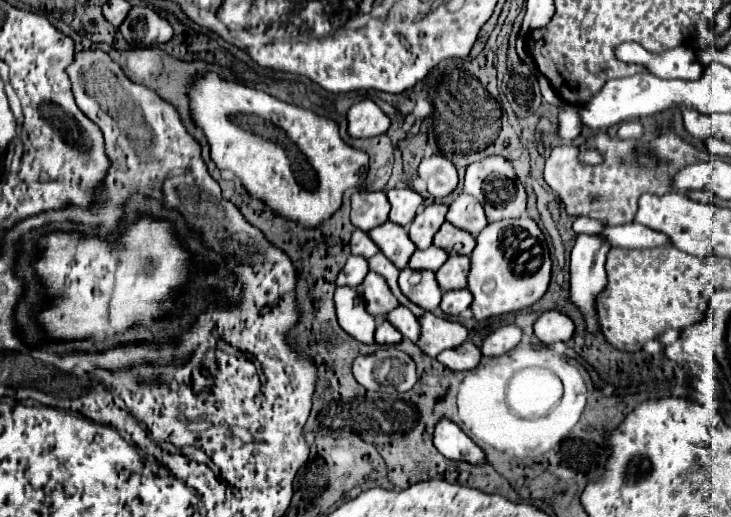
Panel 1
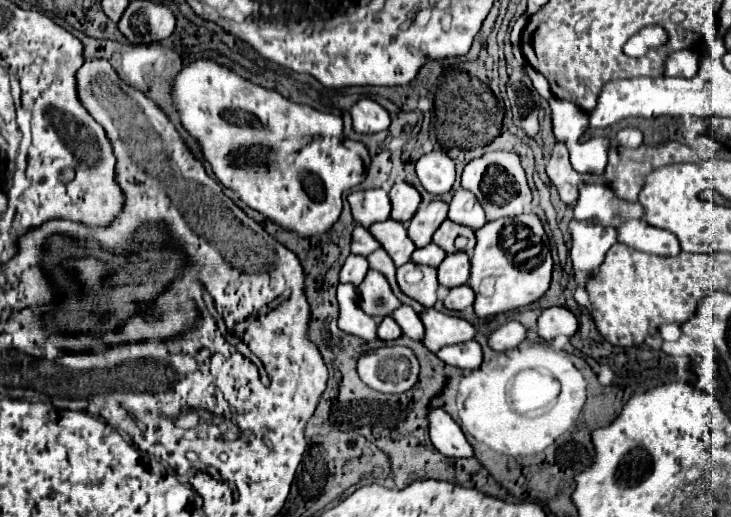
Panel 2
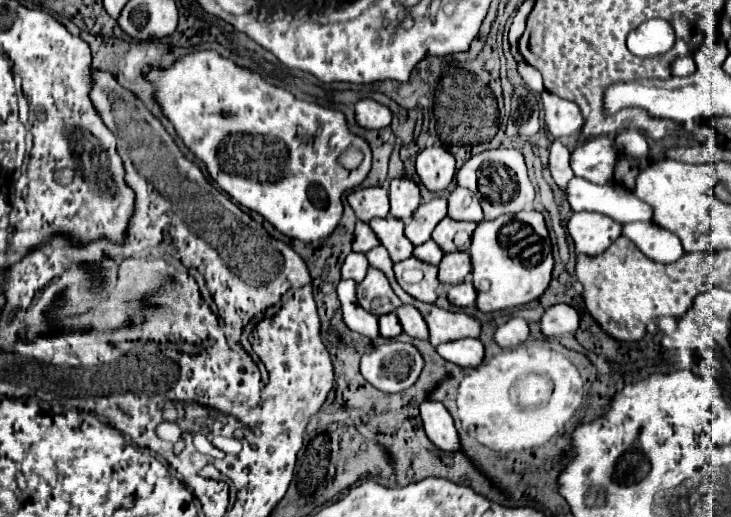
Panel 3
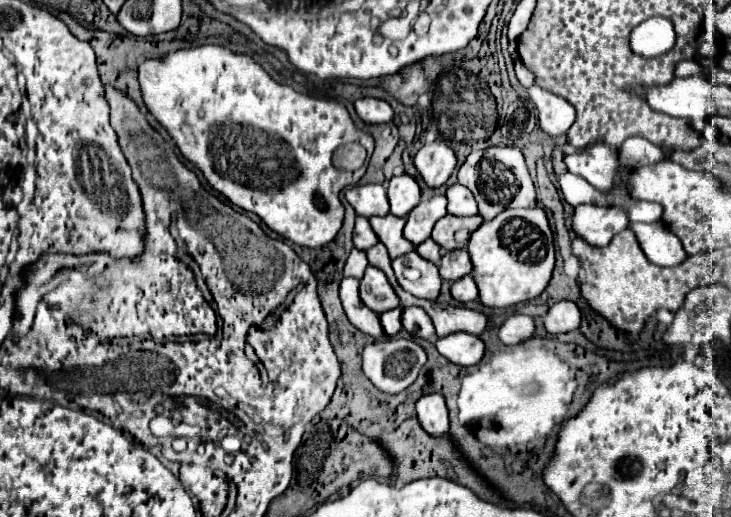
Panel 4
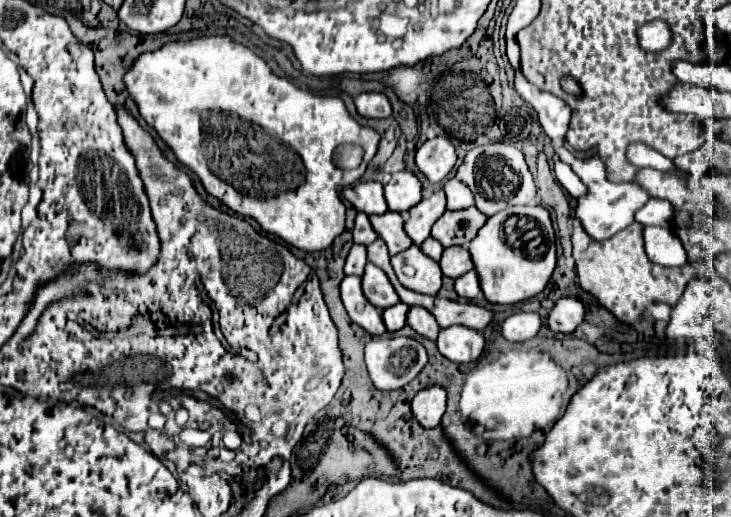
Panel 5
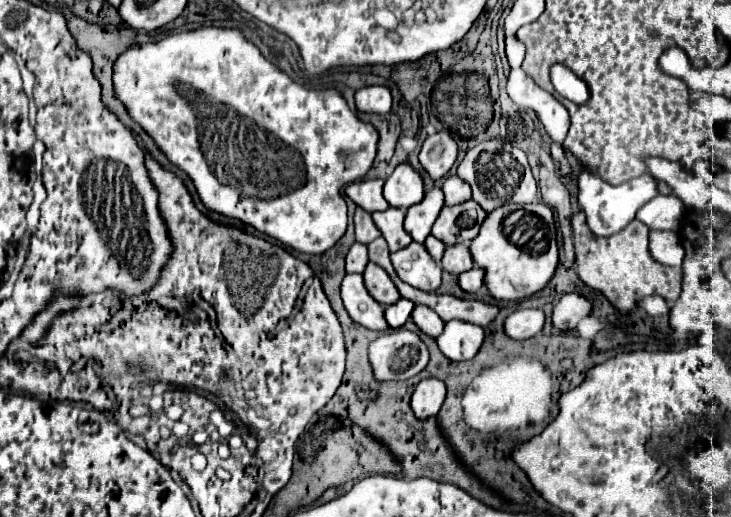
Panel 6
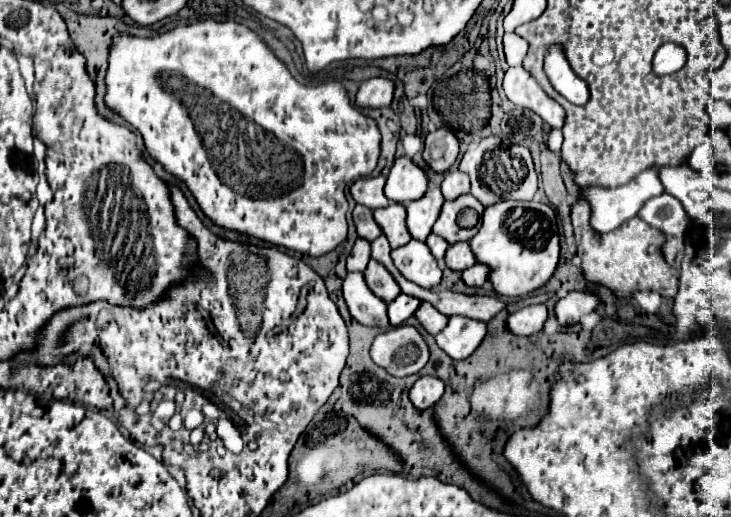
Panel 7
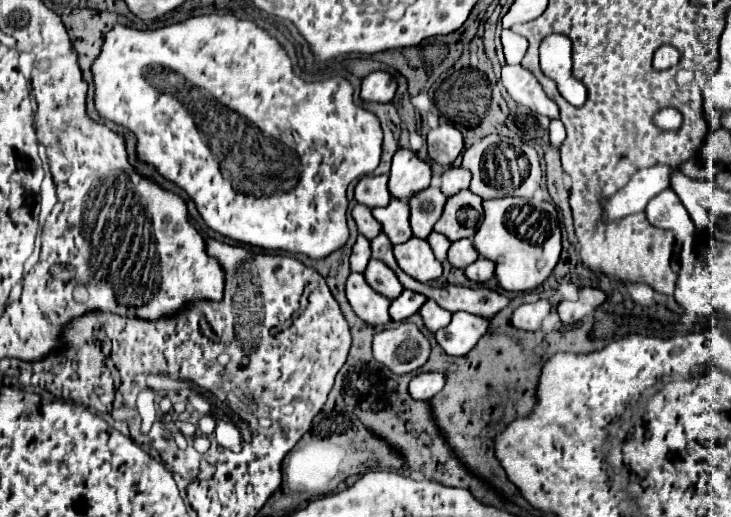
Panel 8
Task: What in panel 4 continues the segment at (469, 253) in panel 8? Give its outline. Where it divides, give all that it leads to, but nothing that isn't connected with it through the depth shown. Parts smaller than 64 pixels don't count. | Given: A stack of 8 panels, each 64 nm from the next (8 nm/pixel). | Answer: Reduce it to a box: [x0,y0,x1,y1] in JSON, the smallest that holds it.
[440,248,472,282]

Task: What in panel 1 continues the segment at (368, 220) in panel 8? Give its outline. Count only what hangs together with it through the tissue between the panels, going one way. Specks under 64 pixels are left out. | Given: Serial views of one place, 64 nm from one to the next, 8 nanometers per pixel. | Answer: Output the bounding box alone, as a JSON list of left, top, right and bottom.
[350,228,380,258]

